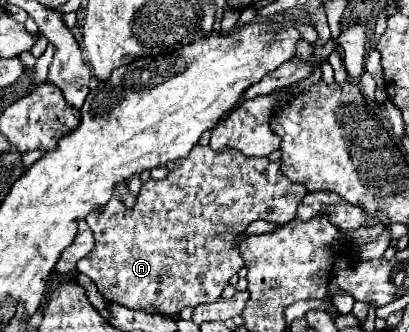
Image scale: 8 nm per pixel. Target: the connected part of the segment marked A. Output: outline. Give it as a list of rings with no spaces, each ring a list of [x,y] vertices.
[[[196,144],[188,158],[168,162],[168,178],[142,184],[132,210],[126,208],[122,201],[127,194],[127,181],[119,182],[110,202],[102,210],[92,210],[86,216],[96,244],[92,252],[78,262],[78,272],[92,278],[98,292],[108,302],[118,302],[126,308],[146,310],[150,314],[174,316],[186,306],[194,308],[204,302],[216,302],[228,286],[228,280],[244,266],[238,250],[234,248],[234,238],[244,232],[250,222],[260,218],[288,224],[294,218],[296,206],[304,198],[306,188],[292,184],[280,172],[278,162],[244,156],[232,148],[214,152],[210,146]]]

